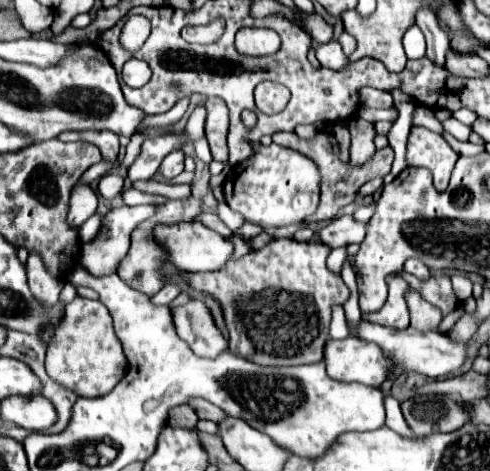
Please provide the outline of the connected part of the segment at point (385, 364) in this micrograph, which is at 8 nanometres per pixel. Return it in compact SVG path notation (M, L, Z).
M358 338L328 340L324 348L326 372L338 382L360 382L380 388L392 376L392 360L382 356L378 344L366 344Z

